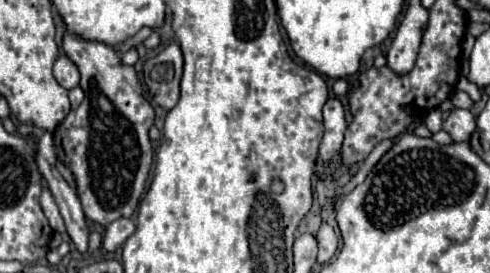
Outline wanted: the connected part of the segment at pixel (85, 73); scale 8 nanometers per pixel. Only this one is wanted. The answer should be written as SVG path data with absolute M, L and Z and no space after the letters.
M65 31L63 51L79 67L79 85L85 91L85 99L53 133L55 149L59 161L75 175L85 217L109 225L119 217L131 217L143 195L153 163L149 129L155 121L155 109L143 97L135 69L121 65L121 59L111 45L87 41L81 35Z

